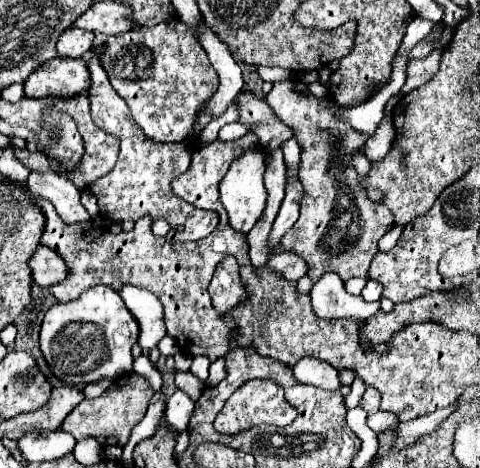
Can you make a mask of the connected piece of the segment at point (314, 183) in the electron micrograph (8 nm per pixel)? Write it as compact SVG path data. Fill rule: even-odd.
M299 80L275 82L265 100L283 124L293 126L291 130L295 130L295 140L301 146L301 178L305 196L301 200L299 220L281 242L283 250L295 252L309 264L307 276L313 278L313 282L325 272L337 272L343 280L367 276L369 264L377 254L379 238L393 228L391 210L387 210L387 206L373 204L365 190L359 190L359 174L351 166L351 150L361 150L369 136L337 118L337 114L317 100ZM341 184L349 190L343 192Z

